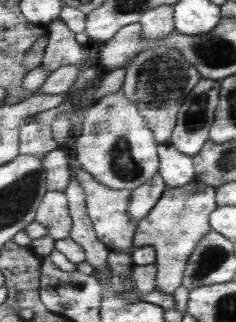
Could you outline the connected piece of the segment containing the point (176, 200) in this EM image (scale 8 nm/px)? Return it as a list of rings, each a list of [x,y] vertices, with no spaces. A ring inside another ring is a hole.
[[[198,178],[177,189],[169,188],[151,214],[139,223],[135,248],[154,246],[158,250],[156,264],[159,269],[159,286],[157,289],[161,289],[165,293],[175,293],[175,290],[184,284],[189,260],[197,250],[202,238],[214,230],[211,215],[220,207],[217,192],[216,187]]]

